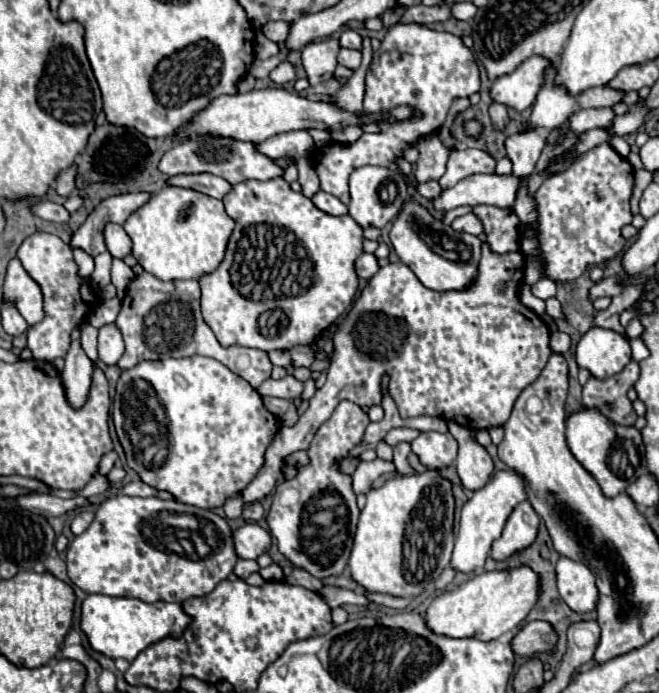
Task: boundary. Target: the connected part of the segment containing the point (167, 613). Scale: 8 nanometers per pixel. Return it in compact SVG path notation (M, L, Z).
M88 594L82 602L82 620L80 628L84 630L90 646L108 656L108 658L124 658L132 662L144 648L150 644L166 638L166 636L180 636L182 630L188 626L190 618L182 612L180 604L170 602L152 602L146 604L136 598L114 598L104 594Z

